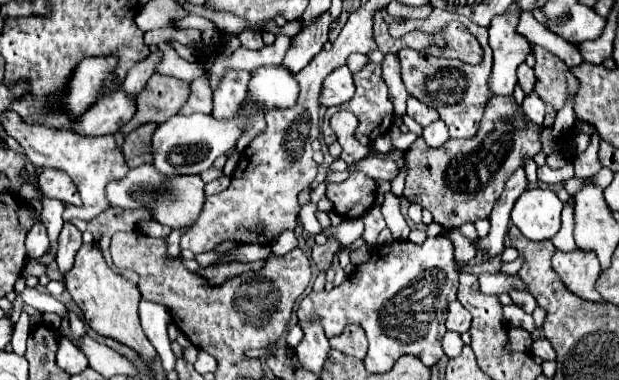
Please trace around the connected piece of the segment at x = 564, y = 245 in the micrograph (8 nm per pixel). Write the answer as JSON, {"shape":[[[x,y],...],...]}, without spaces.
{"shape":[[[565,204],[563,208],[563,226],[561,230],[551,238],[553,246],[563,252],[571,252],[571,250],[577,250],[577,244],[573,240],[573,206],[571,204]]]}

